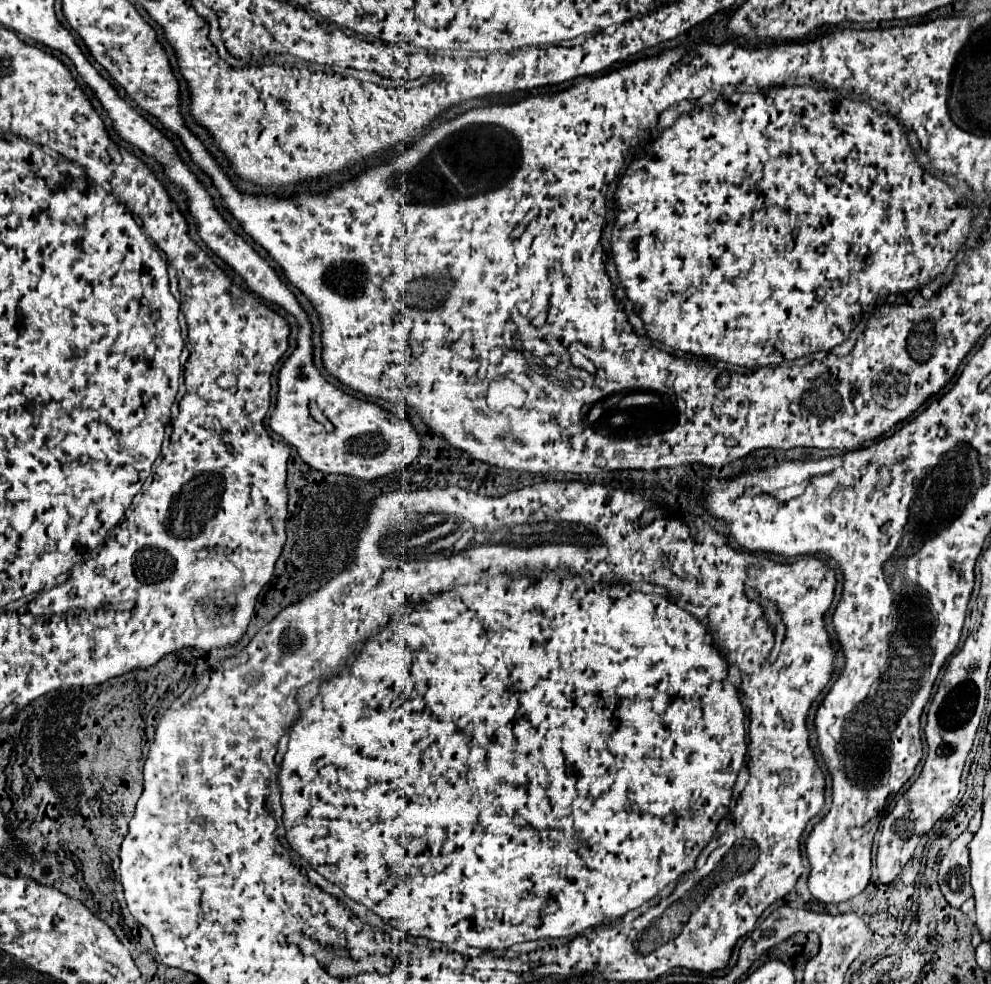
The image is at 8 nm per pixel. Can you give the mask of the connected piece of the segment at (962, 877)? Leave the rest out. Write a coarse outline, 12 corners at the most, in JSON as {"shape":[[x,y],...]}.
{"shape":[[962,832],[940,862],[938,884],[952,908],[970,896],[968,842]]}

